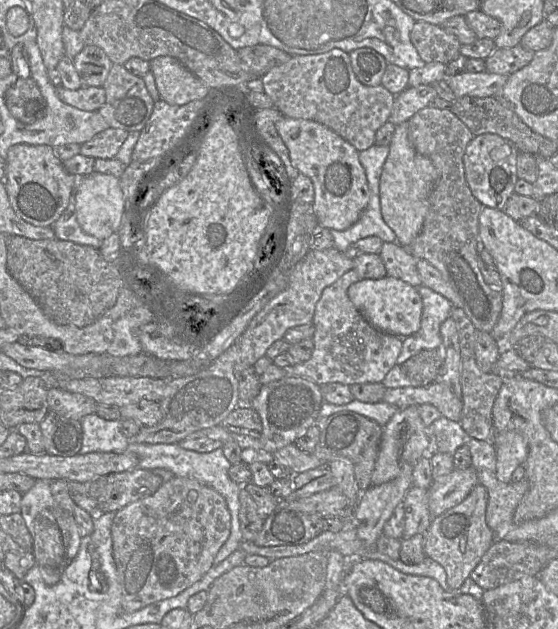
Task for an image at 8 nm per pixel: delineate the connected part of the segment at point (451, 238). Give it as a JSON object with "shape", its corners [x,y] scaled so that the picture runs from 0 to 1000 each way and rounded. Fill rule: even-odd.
{"shape":[[[765,169],[731,191],[731,219],[744,238],[778,261],[785,285],[769,310],[769,328],[756,364],[731,391],[722,391],[746,412],[760,412],[783,426],[794,444],[823,471],[828,491],[857,526],[876,528],[891,515],[901,491],[898,459],[875,453],[857,420],[855,388],[858,385],[858,343],[866,326],[848,312],[835,283],[830,259],[835,234],[849,215],[841,203],[803,172]]]}

